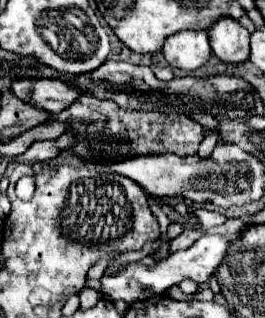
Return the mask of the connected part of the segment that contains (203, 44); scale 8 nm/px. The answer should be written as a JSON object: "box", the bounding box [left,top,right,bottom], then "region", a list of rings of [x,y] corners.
{"box":[163,31,211,71],"region":[[[181,31],[165,39],[163,55],[171,67],[193,71],[203,67],[211,57],[207,31]]]}

